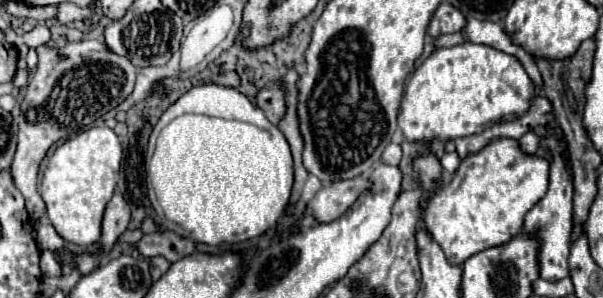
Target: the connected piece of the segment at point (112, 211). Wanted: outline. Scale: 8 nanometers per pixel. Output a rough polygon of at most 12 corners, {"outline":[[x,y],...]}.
{"outline":[[120,192],[106,206],[100,244],[104,254],[128,228],[130,206]]}

